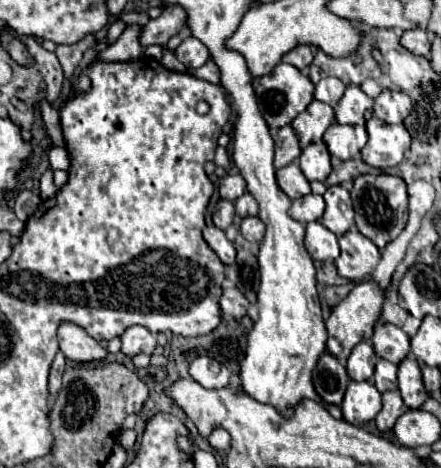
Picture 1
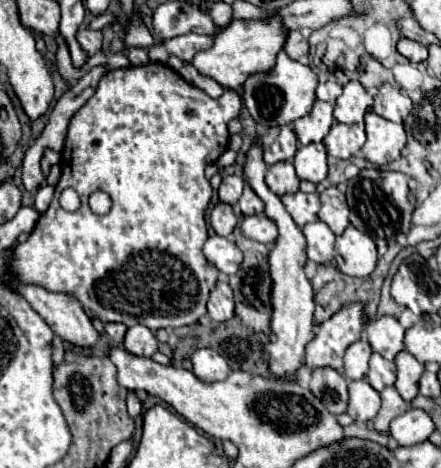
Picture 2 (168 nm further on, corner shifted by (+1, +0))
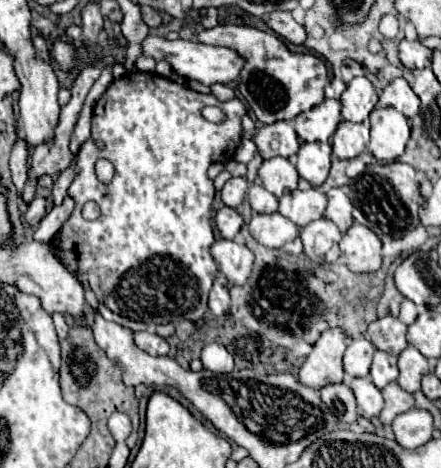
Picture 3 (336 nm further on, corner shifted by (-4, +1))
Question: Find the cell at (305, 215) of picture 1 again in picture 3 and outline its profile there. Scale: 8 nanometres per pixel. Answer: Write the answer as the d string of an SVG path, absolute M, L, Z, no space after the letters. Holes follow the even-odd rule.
M308 189L308 191L290 191L280 199L280 209L284 217L294 221L298 227L306 227L310 221L322 219L326 209L326 195L320 193L318 189Z

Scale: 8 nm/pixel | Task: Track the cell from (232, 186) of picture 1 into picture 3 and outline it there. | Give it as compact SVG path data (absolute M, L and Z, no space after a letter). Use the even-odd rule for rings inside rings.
M232 177L230 181L226 181L224 189L222 189L222 201L228 207L238 207L244 201L244 195L248 191L248 181L244 177Z

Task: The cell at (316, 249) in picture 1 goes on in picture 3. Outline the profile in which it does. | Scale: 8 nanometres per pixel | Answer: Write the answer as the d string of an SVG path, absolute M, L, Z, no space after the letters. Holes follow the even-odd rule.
M326 217L300 229L304 253L314 263L334 263L340 257L340 247L338 247L340 237L342 233L338 231L338 227Z

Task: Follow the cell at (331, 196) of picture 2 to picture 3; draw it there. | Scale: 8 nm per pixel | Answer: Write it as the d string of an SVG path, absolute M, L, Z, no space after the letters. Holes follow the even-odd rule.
M336 187L336 189L330 189L326 193L326 197L328 197L328 207L326 207L324 217L334 221L338 225L338 229L342 233L346 233L348 227L354 223L354 219L352 219L352 203L350 203L348 195L340 187Z

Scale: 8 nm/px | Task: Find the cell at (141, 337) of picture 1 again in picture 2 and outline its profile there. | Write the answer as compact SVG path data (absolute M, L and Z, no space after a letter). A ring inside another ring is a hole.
M135 324L127 330L125 334L125 340L123 340L123 346L131 352L131 354L137 354L137 356L153 356L157 352L157 338L153 336L153 332L143 326L143 324Z

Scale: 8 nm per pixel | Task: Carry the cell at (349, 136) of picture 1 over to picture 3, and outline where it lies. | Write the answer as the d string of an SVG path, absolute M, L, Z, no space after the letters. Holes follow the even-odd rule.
M369 115L366 121L362 123L350 123L342 121L332 135L332 151L338 159L354 159L358 157L364 149L370 138Z

